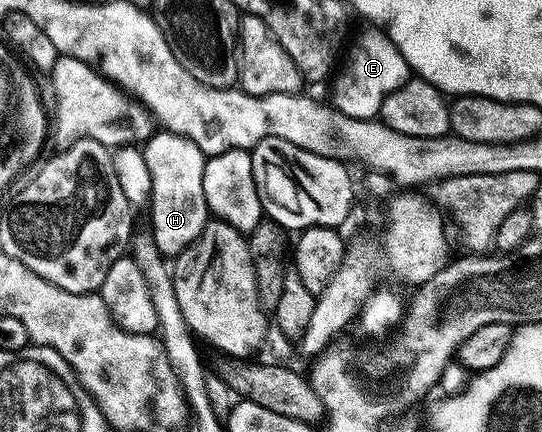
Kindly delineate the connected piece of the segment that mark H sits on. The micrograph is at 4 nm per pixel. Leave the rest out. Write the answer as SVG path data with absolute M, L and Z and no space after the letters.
M156 131L142 146L145 167L149 167L151 180L151 222L149 228L157 247L167 259L174 259L199 240L209 220L209 210L205 199L205 163L207 157L188 137L176 133Z

